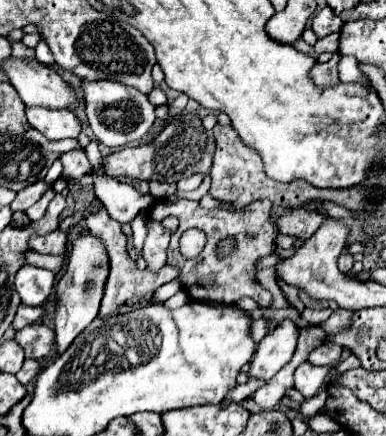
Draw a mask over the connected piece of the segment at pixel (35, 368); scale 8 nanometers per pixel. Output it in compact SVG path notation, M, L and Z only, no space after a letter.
M26 360L24 366L22 366L22 370L16 374L16 378L18 378L22 384L28 384L28 382L32 382L32 380L38 376L38 372L40 372L38 360Z

